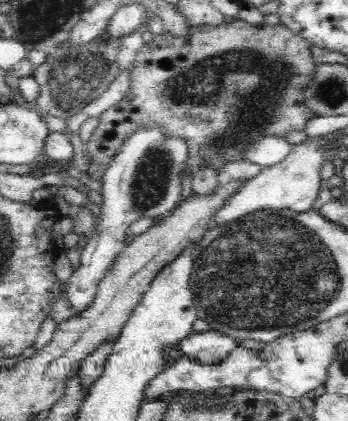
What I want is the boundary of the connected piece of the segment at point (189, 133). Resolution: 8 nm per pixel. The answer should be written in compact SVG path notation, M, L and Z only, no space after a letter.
M233 19L221 21L216 26L201 26L194 35L181 38L165 32L155 36L152 44L144 44L135 58L131 84L127 88L130 92L126 91L114 106L103 112L104 118L101 118L100 126L93 130L87 144L92 156L88 176L92 180L99 180L122 142L142 125L158 124L167 137L180 138L185 142L190 158L182 171L190 168L194 172L202 165L214 165L214 169L222 174L224 162L241 161L241 152L256 138L284 138L289 131L304 129L305 122L315 116L305 105L304 94L300 93L301 88L314 78L317 66L312 58L312 45L282 22L268 26L261 25L259 21Z

